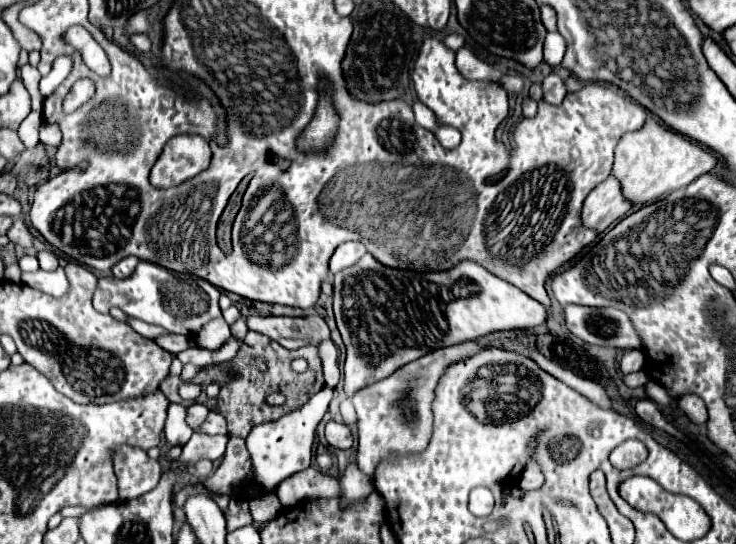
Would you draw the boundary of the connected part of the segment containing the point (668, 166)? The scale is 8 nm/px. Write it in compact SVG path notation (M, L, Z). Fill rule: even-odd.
M653 117L647 119L645 127L635 133L625 133L615 149L613 177L621 183L621 191L627 201L649 205L671 191L687 187L697 177L709 173L715 167L717 159L701 145L689 141L681 133L661 125Z

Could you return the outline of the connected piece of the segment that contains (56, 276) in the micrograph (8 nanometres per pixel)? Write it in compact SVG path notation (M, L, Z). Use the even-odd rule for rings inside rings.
M57 267L55 271L35 271L35 273L21 273L21 281L37 291L49 293L53 297L61 297L65 295L69 283L65 283L65 273L63 267Z

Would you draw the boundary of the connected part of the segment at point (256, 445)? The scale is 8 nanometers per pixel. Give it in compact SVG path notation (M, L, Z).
M323 387L317 395L313 395L301 409L273 421L273 423L263 423L251 429L247 435L247 451L253 461L255 469L255 481L249 483L247 493L255 491L275 491L279 483L287 477L291 477L297 471L303 471L311 463L311 449L313 449L313 439L315 439L315 429L319 421L323 419L329 403L333 399L333 389Z

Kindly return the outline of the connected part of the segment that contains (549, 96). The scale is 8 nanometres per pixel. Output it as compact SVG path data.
M557 75L545 77L541 87L543 87L543 101L545 101L545 103L559 105L559 103L563 101L563 97L567 95L565 85L563 85L563 79L561 79L561 77L557 77Z

